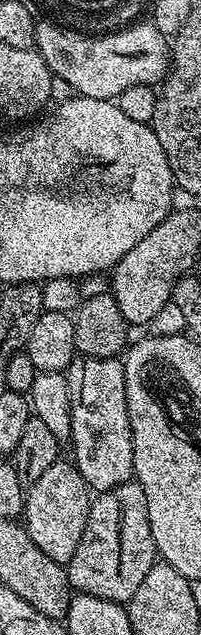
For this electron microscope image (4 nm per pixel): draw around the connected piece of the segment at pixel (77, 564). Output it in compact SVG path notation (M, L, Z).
M129 482L99 493L89 503L82 542L78 542L78 550L74 550L66 567L69 585L77 593L127 605L128 600L134 598L134 590L142 586L146 574L150 574L157 563L158 553L150 530L146 494L140 484Z

